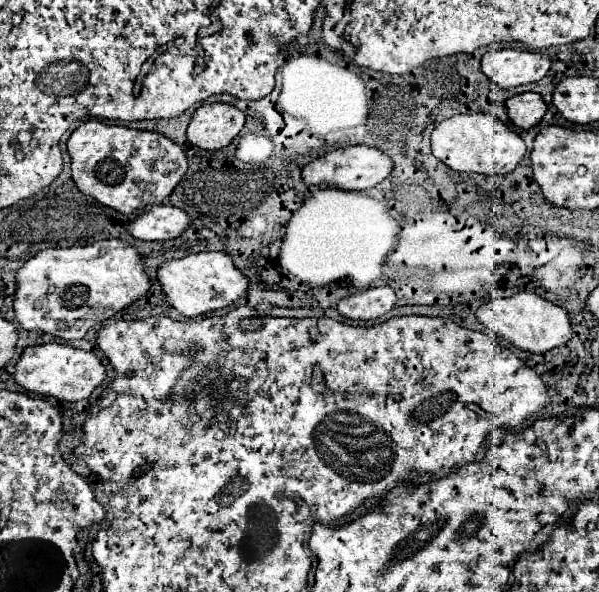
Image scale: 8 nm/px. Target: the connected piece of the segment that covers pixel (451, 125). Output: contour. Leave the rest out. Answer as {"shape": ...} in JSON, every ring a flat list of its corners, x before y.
{"shape":[[484,112,452,116,440,122,432,132,432,154,458,172,508,174,520,164,524,152,526,152,524,140,504,122]]}

